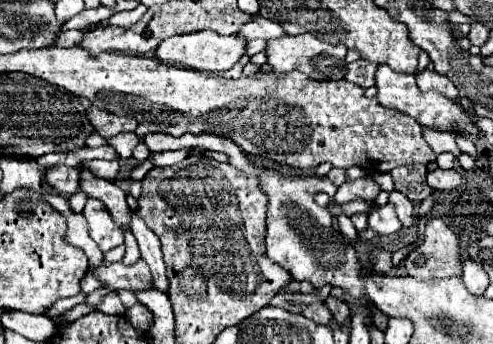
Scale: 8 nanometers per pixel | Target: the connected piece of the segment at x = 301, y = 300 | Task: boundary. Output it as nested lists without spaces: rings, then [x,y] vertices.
[[[292,279],[278,295],[274,295],[274,299],[270,299],[268,305],[286,309],[290,313],[302,313],[308,319],[322,325],[328,325],[332,319],[332,313],[326,307],[326,303],[318,297],[318,291],[306,281]]]

